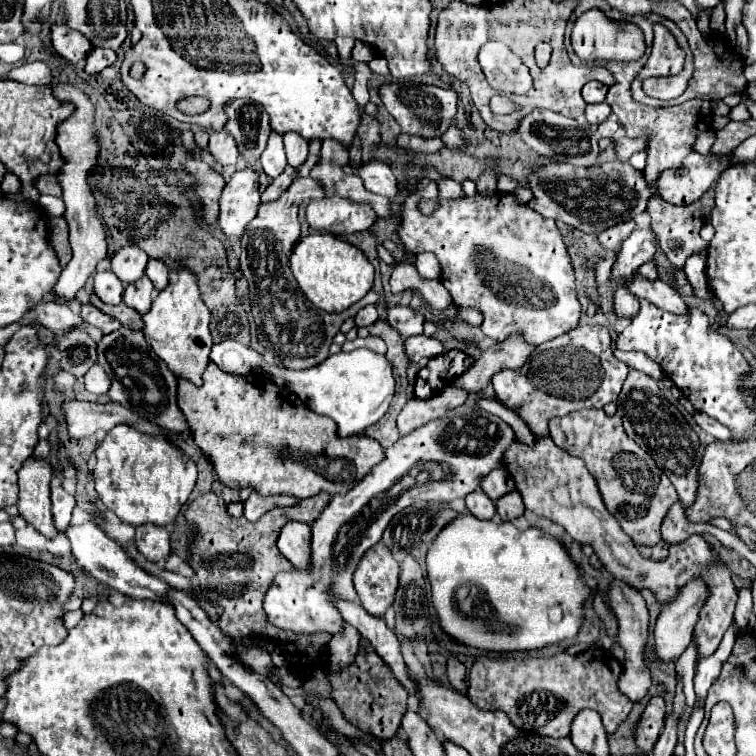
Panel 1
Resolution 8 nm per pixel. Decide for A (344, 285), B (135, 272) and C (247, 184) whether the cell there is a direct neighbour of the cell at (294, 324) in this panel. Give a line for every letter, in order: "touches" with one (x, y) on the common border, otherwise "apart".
A: touches (306, 296)
B: apart
C: touches (250, 220)

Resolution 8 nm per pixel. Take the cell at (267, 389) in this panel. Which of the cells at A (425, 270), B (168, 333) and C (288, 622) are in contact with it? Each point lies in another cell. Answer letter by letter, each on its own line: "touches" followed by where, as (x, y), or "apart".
A: apart
B: touches (192, 382)
C: touches (362, 478)

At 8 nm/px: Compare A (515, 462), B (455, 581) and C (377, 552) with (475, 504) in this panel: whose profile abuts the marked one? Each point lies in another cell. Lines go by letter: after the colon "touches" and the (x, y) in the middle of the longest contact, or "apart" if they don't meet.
A: apart
B: touches (478, 517)
C: apart

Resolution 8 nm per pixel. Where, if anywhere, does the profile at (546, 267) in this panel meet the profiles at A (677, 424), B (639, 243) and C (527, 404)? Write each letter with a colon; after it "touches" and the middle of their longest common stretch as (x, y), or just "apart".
A: apart
B: apart
C: touches (557, 335)

